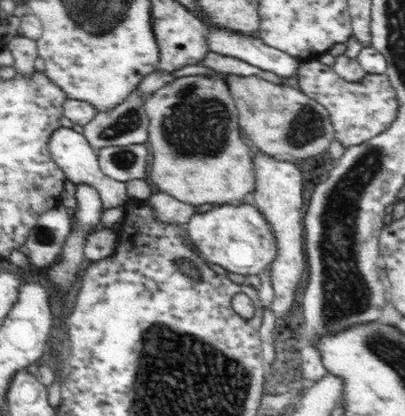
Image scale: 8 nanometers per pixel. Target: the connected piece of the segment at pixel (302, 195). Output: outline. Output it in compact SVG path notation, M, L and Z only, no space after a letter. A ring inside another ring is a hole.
M262 151L253 156L253 172L255 172L255 190L254 199L255 206L259 208L259 212L263 218L267 218L267 225L271 226L271 233L273 233L274 241L276 243L275 259L268 266L271 268L271 278L273 281L274 301L271 305L271 310L275 313L278 319L286 317L285 313L289 313L295 302L295 292L303 279L303 271L305 271L305 252L303 240L303 224L299 221L303 219L305 201L309 193L309 185L307 183L307 173L299 166L299 161L294 162L290 159L281 159L271 157Z

